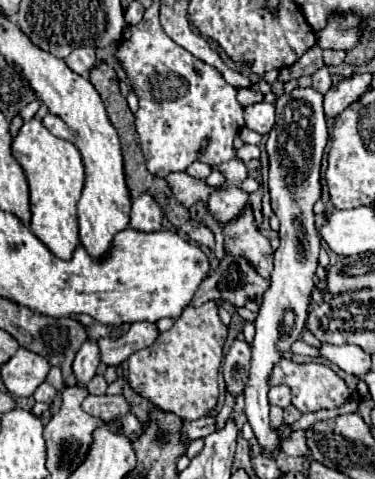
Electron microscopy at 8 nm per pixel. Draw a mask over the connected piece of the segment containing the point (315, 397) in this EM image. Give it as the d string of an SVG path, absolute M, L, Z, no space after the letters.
M280 360L268 376L268 386L280 386L280 384L290 388L292 404L300 412L318 412L318 410L326 410L326 408L338 408L344 402L348 402L350 396L354 394L354 390L332 368L318 364L318 362L296 364L292 360Z

